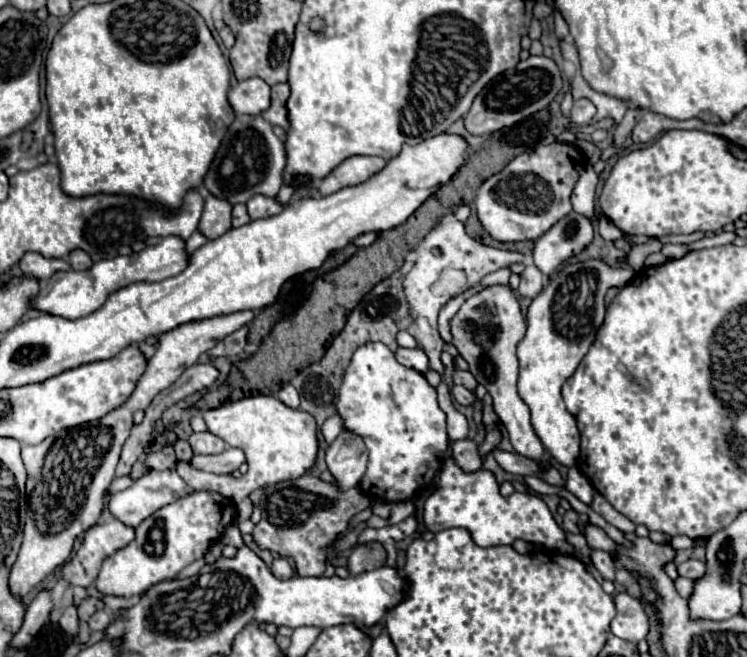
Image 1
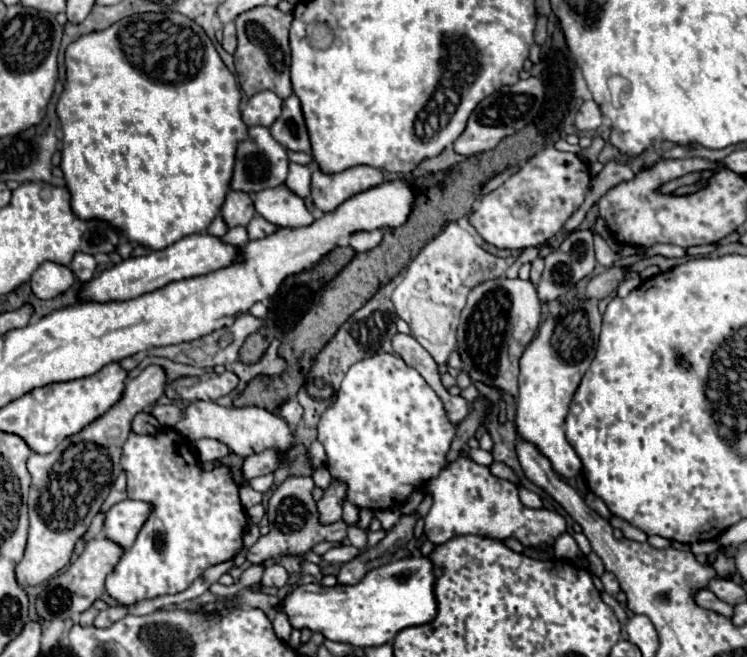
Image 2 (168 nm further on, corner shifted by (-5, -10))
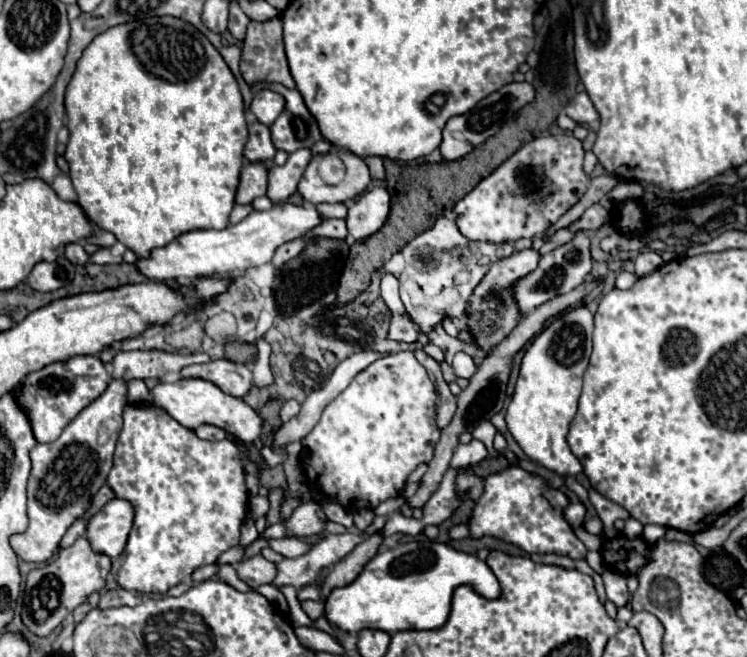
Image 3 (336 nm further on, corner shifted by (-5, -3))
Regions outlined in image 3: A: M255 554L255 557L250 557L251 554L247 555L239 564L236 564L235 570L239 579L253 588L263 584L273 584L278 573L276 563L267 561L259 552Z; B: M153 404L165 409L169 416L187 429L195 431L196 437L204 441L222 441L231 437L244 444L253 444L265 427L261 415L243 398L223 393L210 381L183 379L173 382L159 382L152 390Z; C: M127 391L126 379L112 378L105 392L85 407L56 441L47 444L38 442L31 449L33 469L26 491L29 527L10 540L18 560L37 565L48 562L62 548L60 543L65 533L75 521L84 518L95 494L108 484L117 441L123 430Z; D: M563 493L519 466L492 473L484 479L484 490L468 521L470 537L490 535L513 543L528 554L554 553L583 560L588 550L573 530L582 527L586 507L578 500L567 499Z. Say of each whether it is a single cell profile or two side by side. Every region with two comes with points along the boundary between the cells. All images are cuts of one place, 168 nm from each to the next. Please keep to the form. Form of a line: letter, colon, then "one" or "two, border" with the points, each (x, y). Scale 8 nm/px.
A: one
B: two, border (193, 429), (201, 424), (214, 424), (229, 436)
C: one
D: two, border (571, 500), (562, 510), (562, 516), (573, 528)

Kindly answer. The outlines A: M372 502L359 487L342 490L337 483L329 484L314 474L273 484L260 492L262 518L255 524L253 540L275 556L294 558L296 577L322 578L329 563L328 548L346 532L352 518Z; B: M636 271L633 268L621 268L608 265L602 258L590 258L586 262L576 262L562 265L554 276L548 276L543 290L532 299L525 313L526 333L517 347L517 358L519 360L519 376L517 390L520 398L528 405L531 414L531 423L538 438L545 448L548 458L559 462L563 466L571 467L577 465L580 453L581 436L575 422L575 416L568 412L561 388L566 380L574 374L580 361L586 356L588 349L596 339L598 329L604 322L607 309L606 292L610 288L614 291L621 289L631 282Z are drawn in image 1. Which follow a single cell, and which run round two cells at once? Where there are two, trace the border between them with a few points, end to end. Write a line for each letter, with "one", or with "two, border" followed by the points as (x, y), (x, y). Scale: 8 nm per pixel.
A: one
B: one

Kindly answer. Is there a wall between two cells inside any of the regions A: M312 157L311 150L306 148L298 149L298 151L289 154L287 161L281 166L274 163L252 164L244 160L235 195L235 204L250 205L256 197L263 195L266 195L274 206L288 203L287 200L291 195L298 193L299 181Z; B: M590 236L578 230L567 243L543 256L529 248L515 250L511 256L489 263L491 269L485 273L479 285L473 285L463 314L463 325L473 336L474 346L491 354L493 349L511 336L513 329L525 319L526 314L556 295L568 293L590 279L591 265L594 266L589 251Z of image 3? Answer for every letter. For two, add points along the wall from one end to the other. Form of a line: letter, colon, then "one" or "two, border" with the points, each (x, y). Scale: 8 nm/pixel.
A: two, border (270, 163), (267, 169), (266, 194)
B: two, border (540, 256), (533, 270), (520, 279), (513, 288), (514, 299), (518, 307), (525, 314)

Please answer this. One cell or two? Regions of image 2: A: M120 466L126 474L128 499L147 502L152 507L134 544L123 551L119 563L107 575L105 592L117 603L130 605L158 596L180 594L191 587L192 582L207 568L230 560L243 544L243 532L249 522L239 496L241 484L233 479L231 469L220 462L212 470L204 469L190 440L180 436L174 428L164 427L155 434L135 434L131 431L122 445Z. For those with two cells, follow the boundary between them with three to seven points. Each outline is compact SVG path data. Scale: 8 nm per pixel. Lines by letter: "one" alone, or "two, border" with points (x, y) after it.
A: one

